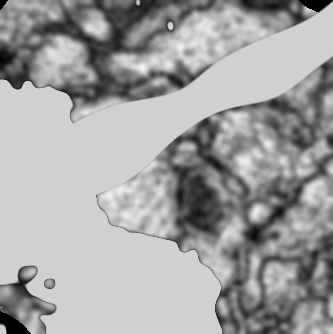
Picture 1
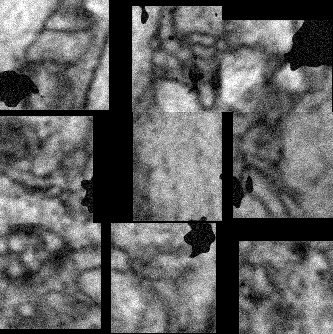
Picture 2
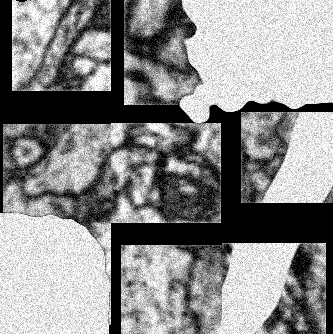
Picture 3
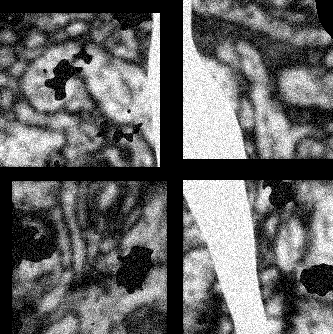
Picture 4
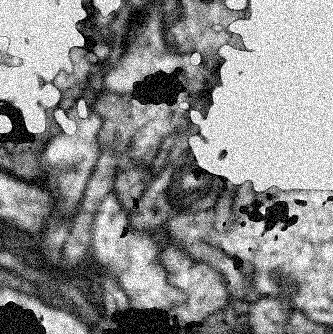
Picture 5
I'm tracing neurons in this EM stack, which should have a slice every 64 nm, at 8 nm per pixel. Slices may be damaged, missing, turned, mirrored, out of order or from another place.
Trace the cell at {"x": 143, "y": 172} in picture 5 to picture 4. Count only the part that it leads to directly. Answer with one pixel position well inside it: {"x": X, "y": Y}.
{"x": 141, "y": 160}

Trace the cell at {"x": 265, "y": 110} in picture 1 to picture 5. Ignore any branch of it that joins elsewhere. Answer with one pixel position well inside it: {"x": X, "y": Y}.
{"x": 142, "y": 120}

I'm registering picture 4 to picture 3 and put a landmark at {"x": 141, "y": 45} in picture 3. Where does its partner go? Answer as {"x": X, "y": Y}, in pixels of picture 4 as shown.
{"x": 286, "y": 93}

